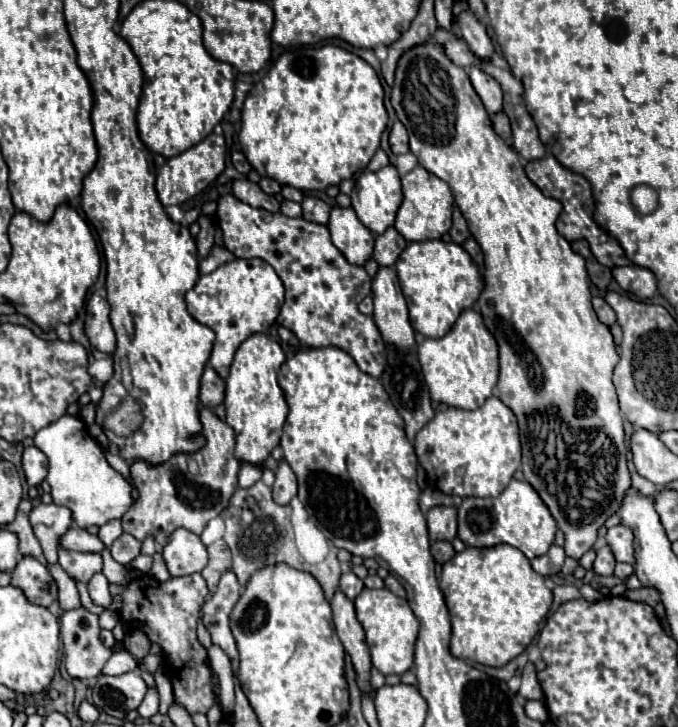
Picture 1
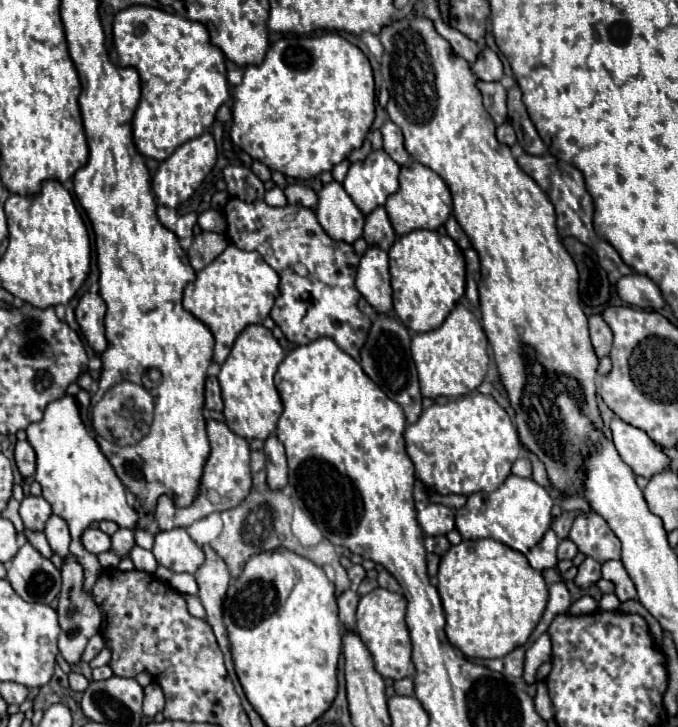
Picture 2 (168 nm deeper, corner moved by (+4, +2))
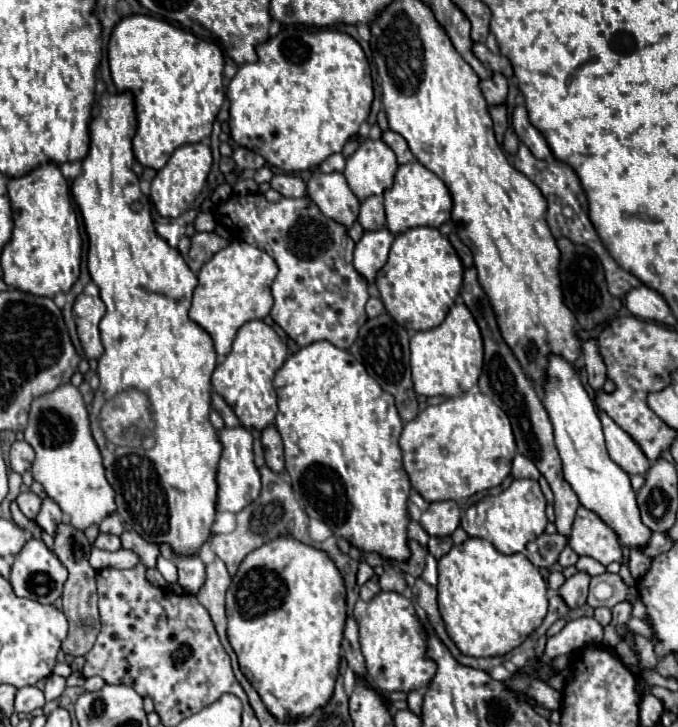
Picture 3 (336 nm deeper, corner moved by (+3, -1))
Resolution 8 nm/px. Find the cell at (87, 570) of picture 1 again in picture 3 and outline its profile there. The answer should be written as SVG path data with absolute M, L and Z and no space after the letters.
M49 498L43 500L41 504L41 510L39 510L39 516L35 518L35 522L51 536L57 534L57 526L63 522L63 512L61 508L57 508L57 504Z

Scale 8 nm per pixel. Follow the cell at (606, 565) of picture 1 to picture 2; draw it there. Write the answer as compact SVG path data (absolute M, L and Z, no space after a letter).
M586 557L584 563L578 567L578 573L574 577L574 583L580 587L580 589L588 589L590 585L594 585L598 579L600 579L600 563Z

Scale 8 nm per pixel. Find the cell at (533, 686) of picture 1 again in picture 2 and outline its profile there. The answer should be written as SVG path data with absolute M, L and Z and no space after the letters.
M544 633L528 651L526 651L526 661L524 661L524 681L530 685L536 681L536 669L552 659L552 641L550 635Z

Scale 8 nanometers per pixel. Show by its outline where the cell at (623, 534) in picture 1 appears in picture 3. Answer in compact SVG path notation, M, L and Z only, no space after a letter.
M579 506L569 534L569 546L579 556L591 556L603 566L621 562L621 546L615 532L591 510Z

